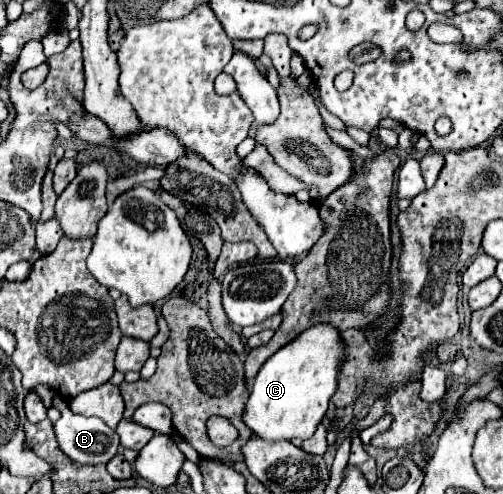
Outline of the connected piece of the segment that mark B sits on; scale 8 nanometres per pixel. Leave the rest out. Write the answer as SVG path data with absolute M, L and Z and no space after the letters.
M69 408L55 422L61 452L79 464L107 464L119 452L119 436L99 418L73 414Z

